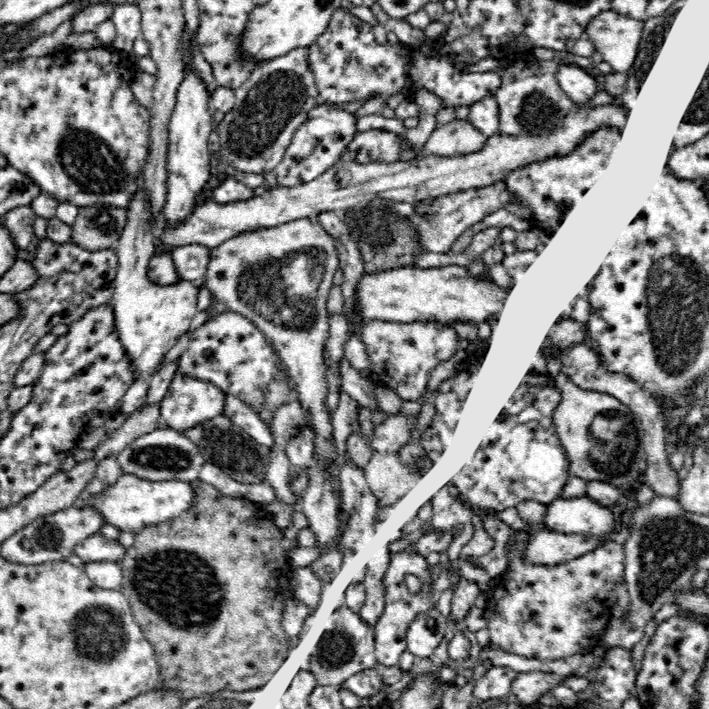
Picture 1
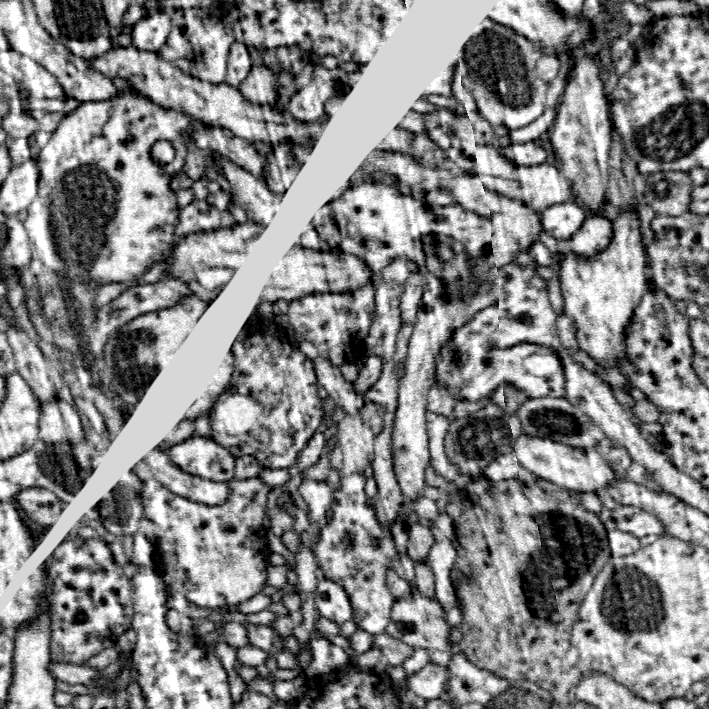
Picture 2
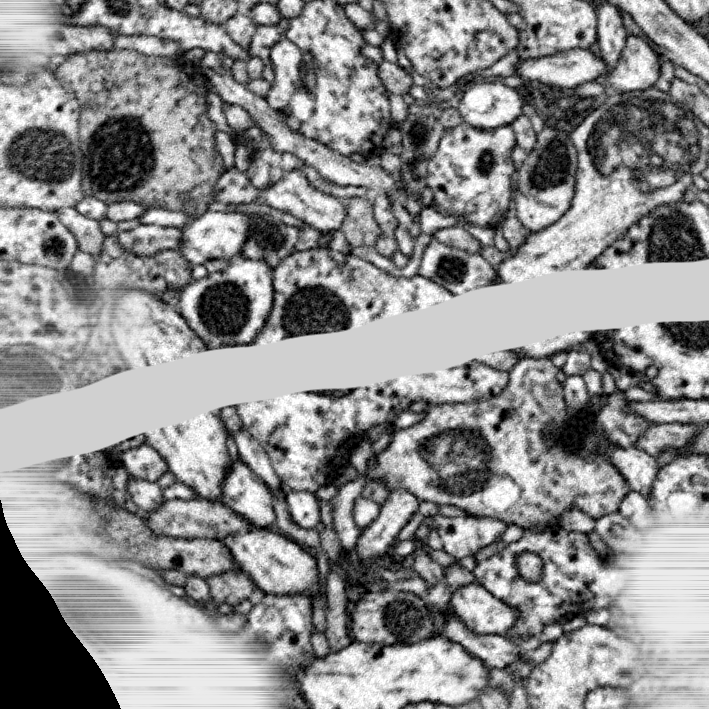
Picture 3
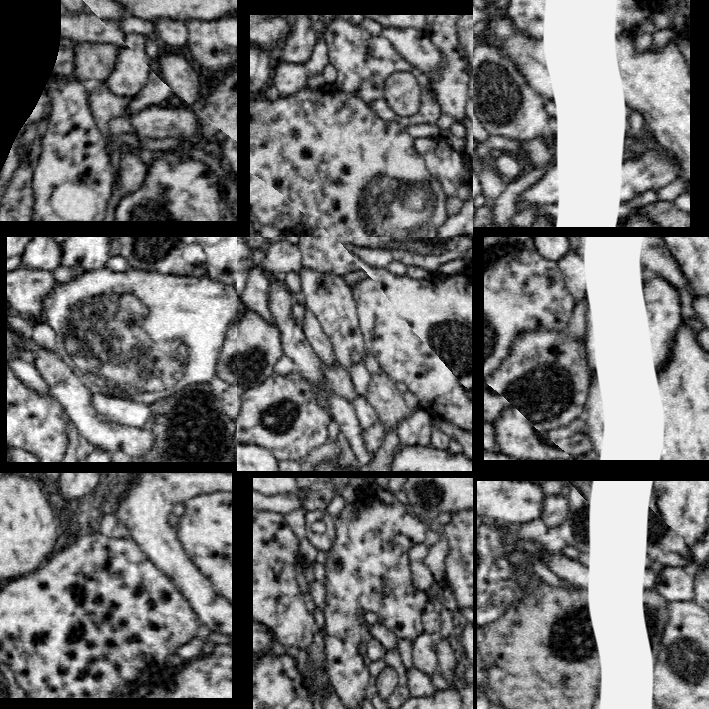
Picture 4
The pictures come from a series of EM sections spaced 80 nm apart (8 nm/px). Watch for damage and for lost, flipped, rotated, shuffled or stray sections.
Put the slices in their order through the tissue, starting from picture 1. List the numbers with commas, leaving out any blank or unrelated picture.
1, 2, 3, 4

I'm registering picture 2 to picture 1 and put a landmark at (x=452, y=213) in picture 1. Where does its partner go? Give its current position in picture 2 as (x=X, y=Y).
(x=271, y=169)

